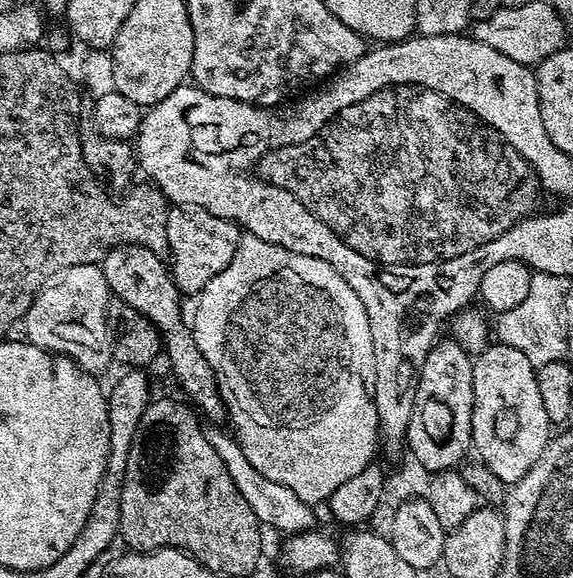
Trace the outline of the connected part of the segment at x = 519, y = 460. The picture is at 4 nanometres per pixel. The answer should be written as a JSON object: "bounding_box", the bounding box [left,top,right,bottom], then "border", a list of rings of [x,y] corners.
{"bounding_box":[473,341,551,485],"border":[[[503,341],[486,346],[473,359],[473,447],[478,451],[480,462],[502,479],[506,485],[518,483],[539,461],[541,454],[547,449],[551,438],[551,424],[547,417],[547,409],[543,409],[543,400],[539,394],[539,381],[535,368],[519,349],[507,345]]]}

